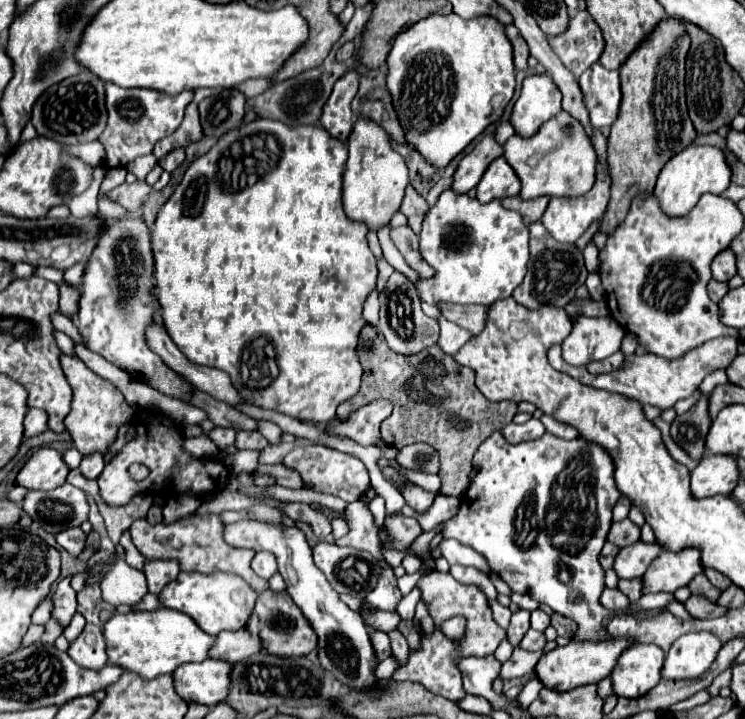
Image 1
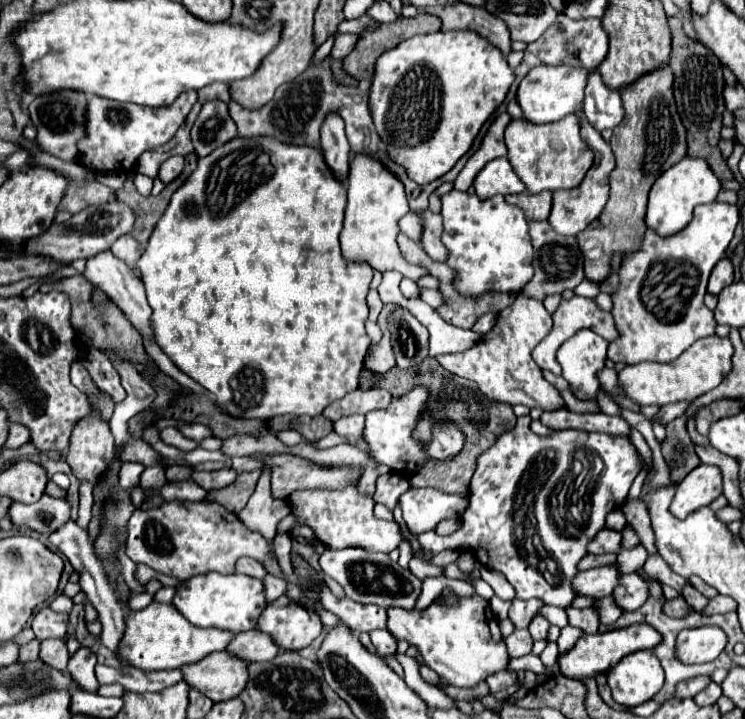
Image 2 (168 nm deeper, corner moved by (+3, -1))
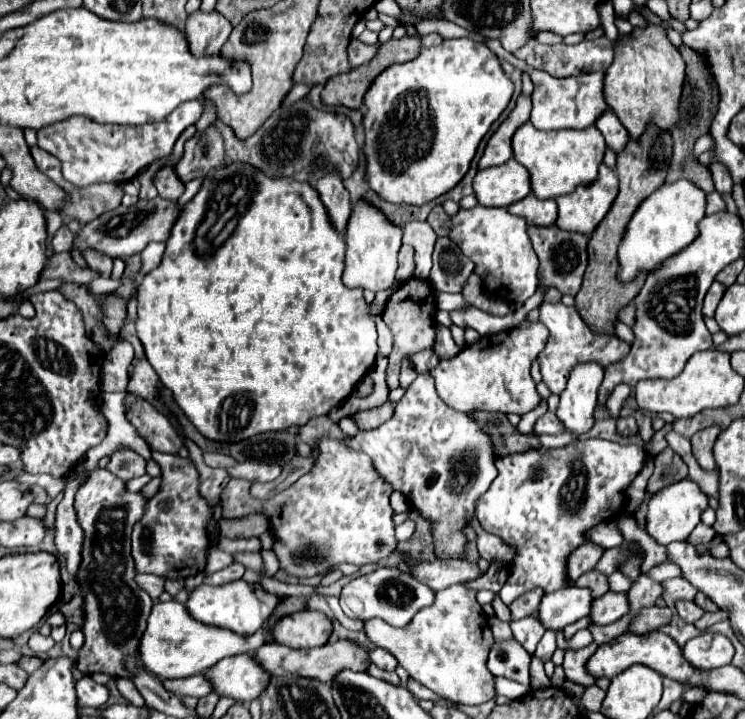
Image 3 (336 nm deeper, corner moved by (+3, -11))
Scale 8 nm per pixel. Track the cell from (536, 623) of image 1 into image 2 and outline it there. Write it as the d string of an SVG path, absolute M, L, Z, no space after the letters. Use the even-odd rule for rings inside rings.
M535 615L533 621L529 623L529 633L531 633L531 637L533 637L535 641L539 641L539 639L545 639L545 637L547 637L549 627L551 627L551 623L549 623L545 617Z

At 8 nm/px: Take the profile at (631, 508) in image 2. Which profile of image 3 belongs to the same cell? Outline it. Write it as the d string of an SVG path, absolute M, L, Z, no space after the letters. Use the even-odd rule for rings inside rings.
M659 563L659 565L653 567L647 575L649 575L653 581L665 581L665 579L677 577L677 575L681 575L681 573L679 573L679 567L675 567L673 563Z

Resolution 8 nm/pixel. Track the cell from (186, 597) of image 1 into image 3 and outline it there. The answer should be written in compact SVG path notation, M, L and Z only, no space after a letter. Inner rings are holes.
M239 579L235 583L219 585L219 587L213 587L213 585L207 585L207 583L199 585L189 595L185 607L187 607L187 611L191 613L193 619L197 619L197 621L201 621L205 625L229 629L229 631L233 631L237 635L253 635L263 625L263 621L273 613L277 603L279 603L277 595L271 595L261 587Z

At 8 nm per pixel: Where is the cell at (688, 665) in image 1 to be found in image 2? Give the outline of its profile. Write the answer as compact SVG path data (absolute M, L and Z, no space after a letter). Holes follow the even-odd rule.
M705 625L697 629L685 629L677 637L679 659L687 665L707 663L721 655L727 645L727 635L717 625Z

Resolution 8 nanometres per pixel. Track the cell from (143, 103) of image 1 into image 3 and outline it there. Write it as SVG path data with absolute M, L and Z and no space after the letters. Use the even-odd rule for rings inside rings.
M199 101L179 105L167 119L147 125L109 125L95 123L83 115L53 123L37 131L39 147L53 153L63 163L63 177L77 187L87 187L93 183L125 183L133 179L151 161L167 157L181 135L183 129L197 123L203 107Z

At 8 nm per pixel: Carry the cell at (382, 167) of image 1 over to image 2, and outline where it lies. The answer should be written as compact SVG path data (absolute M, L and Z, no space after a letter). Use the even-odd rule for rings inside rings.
M355 155L351 161L349 177L347 177L347 209L345 209L345 225L341 231L341 253L343 253L343 257L347 261L353 261L353 263L367 263L373 267L373 271L379 271L379 273L399 271L403 277L407 277L411 281L419 281L421 277L429 275L427 269L423 269L419 265L409 265L397 247L395 239L399 235L399 219L407 213L409 213L409 205L407 205L403 183L393 173L389 173L375 157Z

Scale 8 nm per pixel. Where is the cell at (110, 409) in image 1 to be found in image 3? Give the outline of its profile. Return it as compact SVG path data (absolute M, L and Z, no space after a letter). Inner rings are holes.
M93 469L75 493L75 511L79 525L85 531L83 559L79 567L79 585L85 591L85 643L79 649L77 669L85 675L107 673L115 677L129 677L123 657L137 653L139 639L145 631L151 613L151 597L137 587L135 567L131 557L131 531L143 517L147 507L143 493L131 493L125 481L107 469Z

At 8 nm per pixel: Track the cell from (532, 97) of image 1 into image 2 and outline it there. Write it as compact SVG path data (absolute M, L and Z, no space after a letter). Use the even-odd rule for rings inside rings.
M537 65L521 81L517 99L523 117L533 123L553 123L569 113L579 113L583 107L583 89L587 85L589 69L571 69L571 65Z

